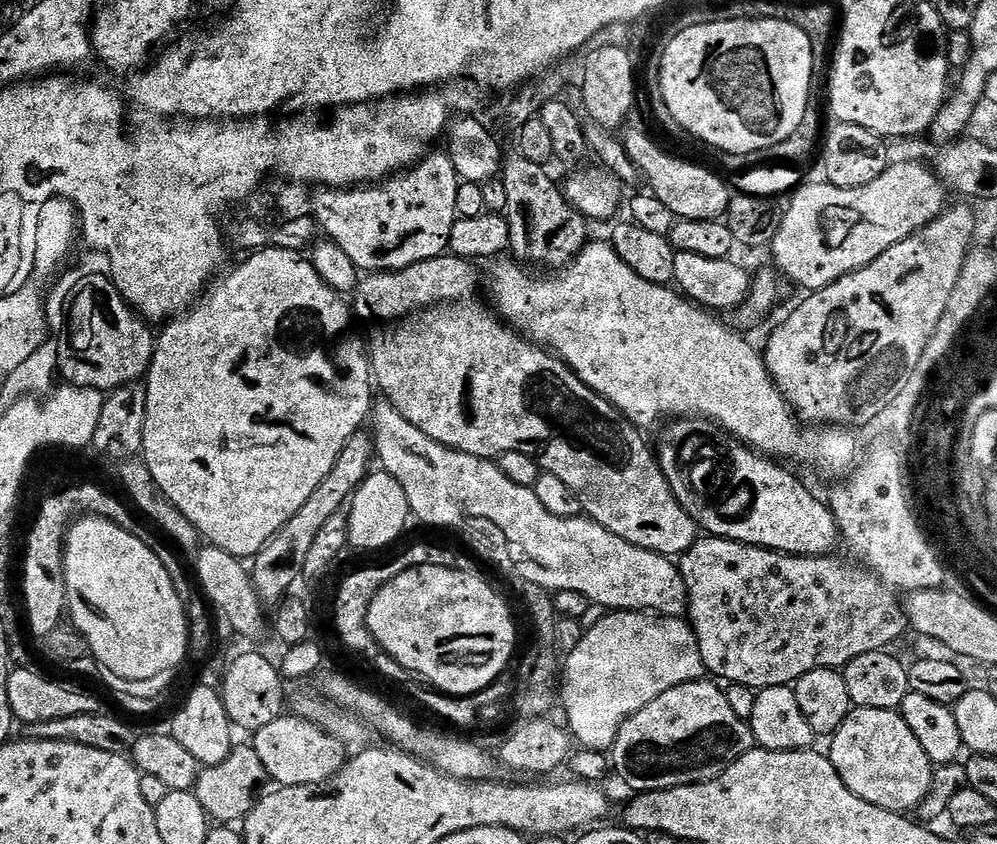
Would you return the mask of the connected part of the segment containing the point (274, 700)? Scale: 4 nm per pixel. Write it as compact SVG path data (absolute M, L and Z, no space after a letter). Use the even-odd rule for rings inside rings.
M244 652L241 656L236 656L228 664L228 669L224 672L224 685L219 685L220 701L226 706L226 714L232 719L233 725L237 729L245 728L248 734L254 734L262 730L262 726L270 726L270 722L277 720L279 716L285 715L286 696L284 700L284 687L286 681L280 675L279 667L272 664L260 652Z

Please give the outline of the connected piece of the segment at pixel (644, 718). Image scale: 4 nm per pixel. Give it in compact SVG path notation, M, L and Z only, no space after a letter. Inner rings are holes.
M701 678L674 686L666 690L666 694L658 694L654 702L635 712L618 730L616 741L610 749L610 764L615 775L617 772L624 779L625 786L633 788L633 793L665 792L668 788L700 784L720 776L734 761L752 751L753 747L751 723L734 714L727 702L725 689L719 683Z

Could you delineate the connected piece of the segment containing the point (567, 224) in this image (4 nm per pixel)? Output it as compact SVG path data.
M513 154L509 160L507 157L502 164L502 179L506 186L506 198L508 199L504 212L508 222L508 246L511 255L524 262L537 260L538 263L545 264L548 267L545 269L548 270L559 270L568 267L575 260L576 255L583 250L584 245L589 243L590 224L584 219L583 214L565 198L561 185L552 181L548 170L545 165L530 162L519 154Z

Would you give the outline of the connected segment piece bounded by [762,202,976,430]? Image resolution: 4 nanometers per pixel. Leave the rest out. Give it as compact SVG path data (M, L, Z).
M956 202L953 206L945 207L944 213L934 222L930 222L922 230L918 230L910 238L890 246L886 254L879 256L870 266L866 266L857 272L851 272L848 276L843 276L838 282L826 286L822 290L805 295L805 300L777 326L772 332L772 337L768 340L768 345L762 348L764 365L768 368L768 373L772 376L772 381L776 383L784 399L792 406L793 413L805 425L808 426L839 426L849 430L857 430L863 424L872 424L876 421L882 410L898 398L906 378L915 372L922 354L926 350L926 342L930 342L930 334L934 334L934 326L938 326L938 318L942 318L942 310L946 310L946 302L950 302L950 294L954 294L954 285L958 283L958 274L962 274L964 259L967 258L970 249L973 247L972 235L976 232L976 216L967 208L969 205L964 202Z

